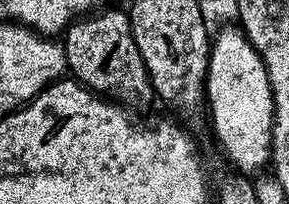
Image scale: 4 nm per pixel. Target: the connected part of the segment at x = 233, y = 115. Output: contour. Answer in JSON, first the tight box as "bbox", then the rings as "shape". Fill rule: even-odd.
{"bbox":[205,24,273,172],"shape":[[[230,24],[218,31],[211,42],[209,51],[209,71],[205,77],[205,96],[207,114],[213,117],[213,130],[221,137],[221,146],[225,154],[241,172],[261,170],[270,165],[273,153],[273,93],[267,76],[267,68],[245,31]]]}

